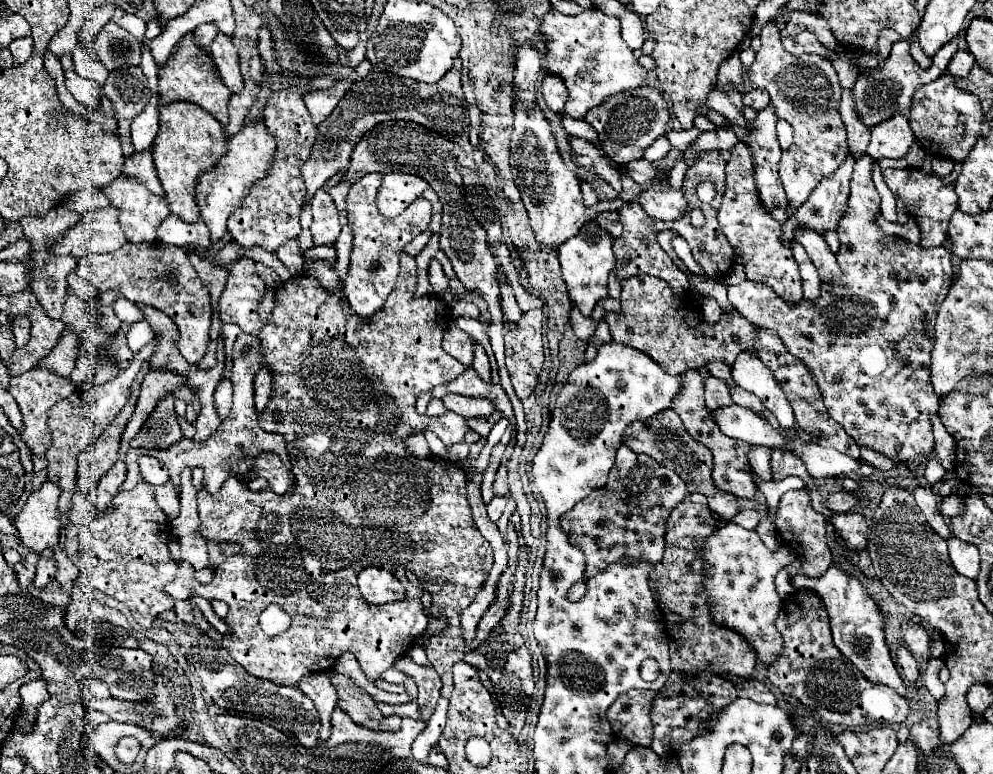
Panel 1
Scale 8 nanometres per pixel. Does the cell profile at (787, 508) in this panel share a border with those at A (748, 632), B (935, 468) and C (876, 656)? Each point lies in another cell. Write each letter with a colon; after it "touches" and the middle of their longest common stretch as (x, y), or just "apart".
A: touches (789, 548)
B: apart
C: touches (818, 576)

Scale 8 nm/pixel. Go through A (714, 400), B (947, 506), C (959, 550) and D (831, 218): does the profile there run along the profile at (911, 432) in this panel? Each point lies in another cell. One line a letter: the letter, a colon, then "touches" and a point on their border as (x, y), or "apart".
A: apart
B: apart
C: apart
D: touches (848, 194)

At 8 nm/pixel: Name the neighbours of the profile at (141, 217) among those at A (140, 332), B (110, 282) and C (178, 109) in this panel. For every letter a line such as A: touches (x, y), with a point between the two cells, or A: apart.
A: apart
B: touches (141, 243)
C: touches (167, 204)

